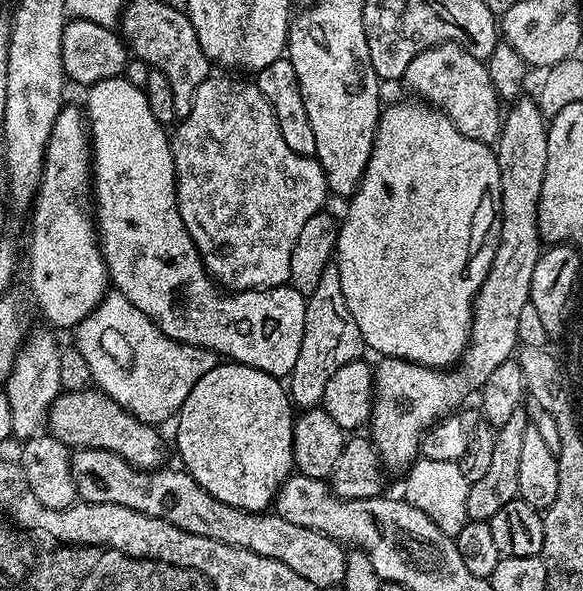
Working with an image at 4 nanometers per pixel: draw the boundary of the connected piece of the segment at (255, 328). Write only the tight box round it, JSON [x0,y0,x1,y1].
[84,77,307,377]

